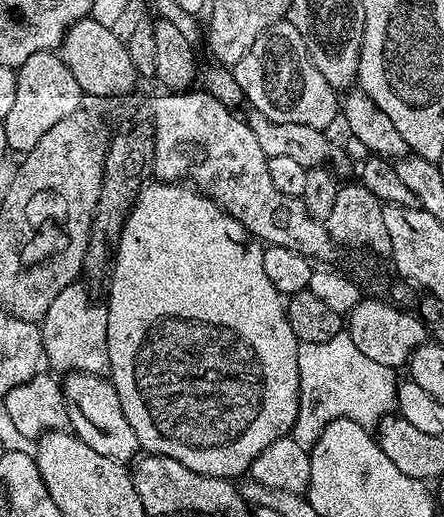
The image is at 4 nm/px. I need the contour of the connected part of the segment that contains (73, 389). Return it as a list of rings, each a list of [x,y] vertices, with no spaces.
[[[72,371],[62,380],[61,386],[67,421],[73,434],[81,441],[85,441],[89,449],[101,453],[101,457],[109,457],[124,465],[130,464],[136,458],[140,445],[137,441],[137,433],[133,433],[133,425],[125,421],[125,413],[117,397],[117,389],[111,384],[110,378]]]

